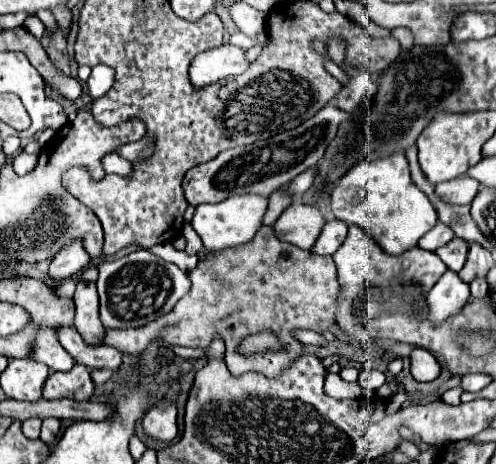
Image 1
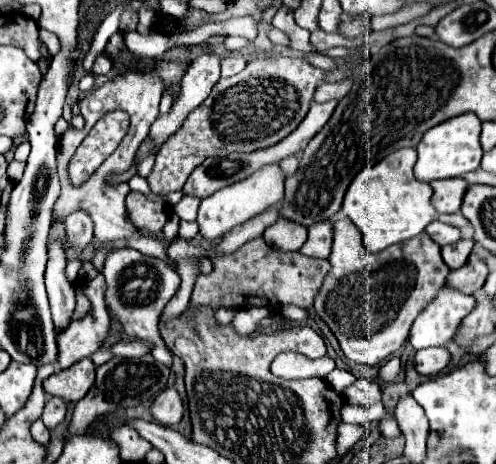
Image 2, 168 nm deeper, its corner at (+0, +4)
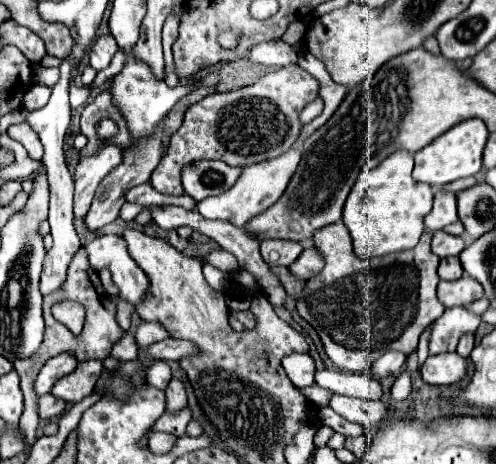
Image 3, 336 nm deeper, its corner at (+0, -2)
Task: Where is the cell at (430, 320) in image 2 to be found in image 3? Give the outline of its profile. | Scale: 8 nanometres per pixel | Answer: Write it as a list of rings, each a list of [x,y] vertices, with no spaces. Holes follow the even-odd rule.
[[[464,306],[446,308],[436,320],[430,336],[430,354],[456,352],[456,344],[464,332],[476,332],[480,326],[480,316],[468,312]]]

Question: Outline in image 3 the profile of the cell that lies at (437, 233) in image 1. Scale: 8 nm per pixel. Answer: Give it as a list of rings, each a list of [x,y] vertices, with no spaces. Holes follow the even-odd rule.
[[[442,230],[434,232],[432,252],[438,254],[440,258],[446,258],[446,256],[458,256],[464,248],[466,248],[466,242],[464,242],[462,236],[452,236],[452,234],[446,234],[446,232],[442,232]]]

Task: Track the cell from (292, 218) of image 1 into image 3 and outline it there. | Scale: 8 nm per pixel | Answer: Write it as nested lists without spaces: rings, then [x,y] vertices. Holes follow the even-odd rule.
[[[262,240],[260,242],[262,260],[270,267],[290,266],[302,254],[302,250],[304,250],[302,244],[288,242],[288,240]]]

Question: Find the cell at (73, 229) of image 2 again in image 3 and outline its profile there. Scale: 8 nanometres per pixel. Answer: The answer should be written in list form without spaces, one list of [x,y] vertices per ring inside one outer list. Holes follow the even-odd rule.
[[[106,142],[96,154],[78,160],[74,170],[74,186],[76,186],[74,216],[76,218],[86,216],[100,180],[104,180],[104,176],[122,162],[122,154],[124,150],[120,146]]]

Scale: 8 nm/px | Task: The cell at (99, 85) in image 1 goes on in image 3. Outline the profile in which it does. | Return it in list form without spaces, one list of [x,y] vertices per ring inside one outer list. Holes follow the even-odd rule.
[[[112,34],[100,36],[90,48],[90,66],[96,70],[104,70],[110,64],[116,50],[118,50],[118,46],[116,46],[116,40]]]

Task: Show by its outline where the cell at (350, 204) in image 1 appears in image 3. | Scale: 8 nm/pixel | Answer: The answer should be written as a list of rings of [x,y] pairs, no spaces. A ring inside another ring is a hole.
[[[396,150],[378,166],[370,170],[364,168],[360,172],[356,184],[352,186],[346,198],[342,212],[342,220],[352,236],[352,246],[358,258],[376,258],[390,252],[410,250],[418,244],[424,232],[424,224],[426,230],[434,232],[434,230],[442,230],[452,222],[458,222],[456,194],[444,190],[434,194],[432,186],[424,182],[416,182],[412,178],[412,168],[414,168],[412,154],[404,150]],[[432,198],[434,198],[434,208],[432,208]]]

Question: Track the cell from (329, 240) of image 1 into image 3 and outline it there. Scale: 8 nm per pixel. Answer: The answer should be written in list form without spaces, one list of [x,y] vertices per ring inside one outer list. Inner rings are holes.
[[[310,246],[306,248],[298,260],[294,260],[294,264],[288,266],[288,270],[298,278],[298,280],[310,280],[312,276],[316,276],[320,272],[320,268],[324,268],[324,260],[322,260],[322,254]]]

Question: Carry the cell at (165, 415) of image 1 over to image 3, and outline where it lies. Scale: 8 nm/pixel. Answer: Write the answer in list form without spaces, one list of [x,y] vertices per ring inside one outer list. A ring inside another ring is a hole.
[[[172,378],[164,392],[166,392],[166,410],[168,412],[176,412],[188,404],[186,402],[186,388],[184,388],[182,380]]]

